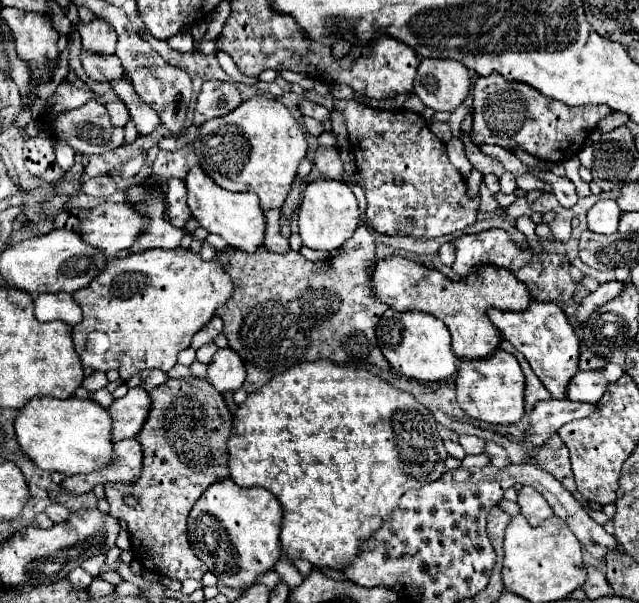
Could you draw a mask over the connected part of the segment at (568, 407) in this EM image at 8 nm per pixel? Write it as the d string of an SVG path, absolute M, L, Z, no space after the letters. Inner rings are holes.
M541 401L535 405L533 413L531 413L531 429L529 435L525 437L525 447L537 447L543 445L545 439L555 433L561 425L575 421L575 419L583 419L589 417L591 413L595 413L597 403L577 403L577 401Z

